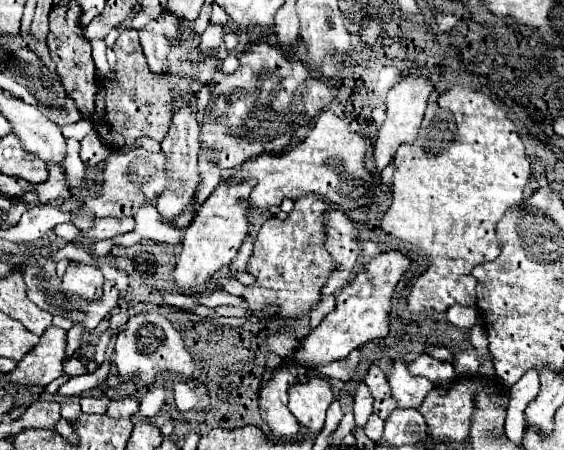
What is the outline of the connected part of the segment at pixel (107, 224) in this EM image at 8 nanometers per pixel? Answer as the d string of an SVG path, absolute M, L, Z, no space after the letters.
M121 216L121 218L97 218L93 228L85 230L85 234L93 240L109 240L119 234L127 234L135 228L135 218L133 216Z

